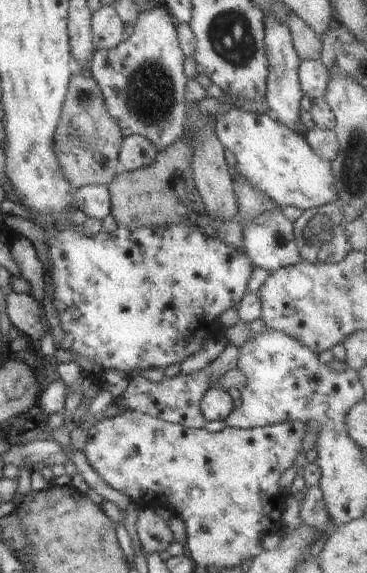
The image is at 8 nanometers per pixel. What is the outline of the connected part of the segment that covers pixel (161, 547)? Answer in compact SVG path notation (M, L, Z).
M145 508L138 510L136 522L141 548L148 553L161 553L167 550L169 544L181 541L181 533L172 532L169 523L165 522L155 510Z

